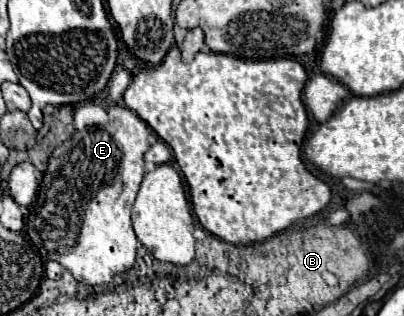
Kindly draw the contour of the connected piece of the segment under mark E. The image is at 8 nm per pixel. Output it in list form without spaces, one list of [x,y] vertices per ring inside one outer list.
[[[110,106],[108,116],[110,120],[106,126],[92,126],[84,132],[78,130],[52,152],[48,160],[50,168],[46,168],[38,196],[26,216],[26,234],[38,248],[42,260],[62,264],[78,282],[88,286],[108,284],[116,274],[130,270],[134,264],[138,240],[132,230],[130,210],[144,178],[142,156],[150,146],[152,134],[148,124],[126,106]]]

